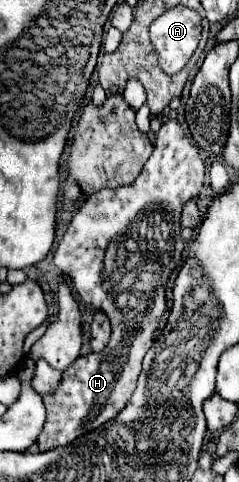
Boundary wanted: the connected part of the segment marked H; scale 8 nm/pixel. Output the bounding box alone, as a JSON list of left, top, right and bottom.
[36,120,206,452]

